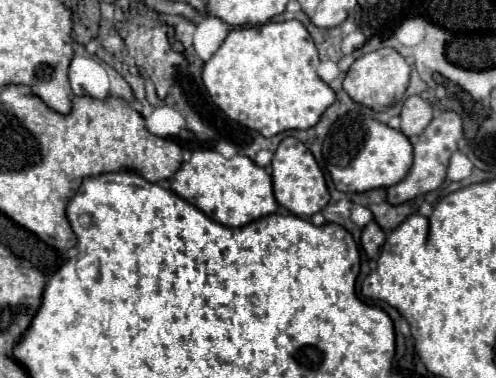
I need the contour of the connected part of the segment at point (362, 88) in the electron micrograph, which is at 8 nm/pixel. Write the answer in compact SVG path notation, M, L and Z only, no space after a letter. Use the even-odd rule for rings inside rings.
M384 47L384 49L378 49L378 51L358 57L350 65L350 69L344 77L344 91L356 103L362 103L376 111L386 111L402 99L402 95L408 87L408 79L410 79L410 65L406 63L406 59L396 49Z

